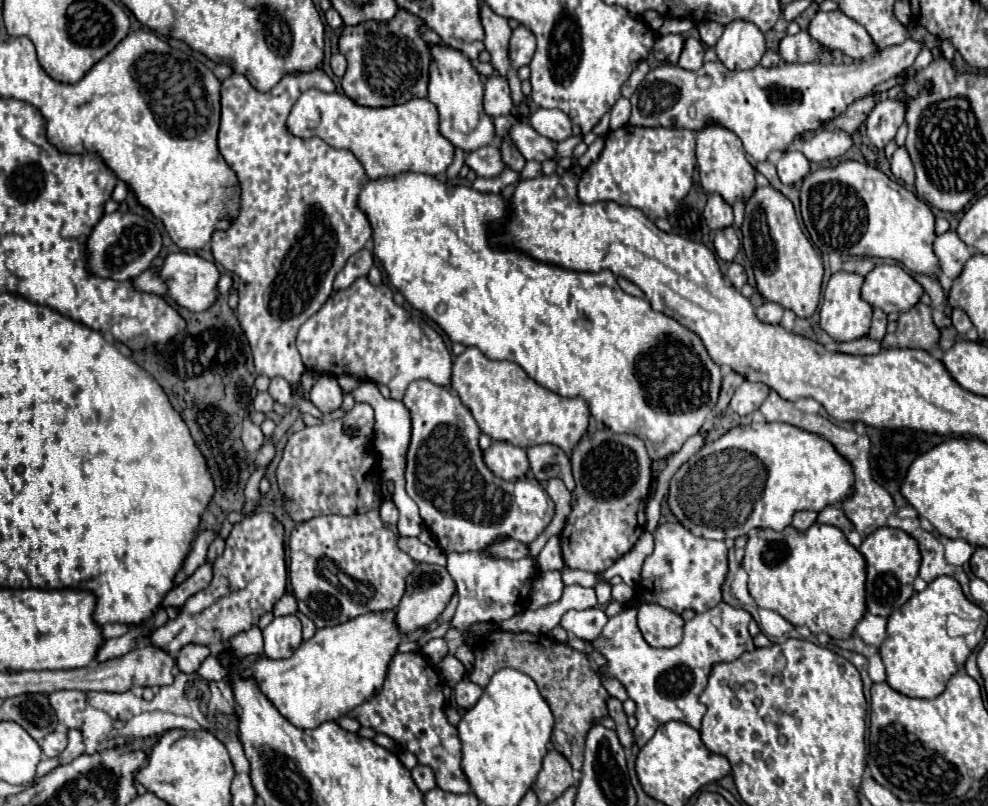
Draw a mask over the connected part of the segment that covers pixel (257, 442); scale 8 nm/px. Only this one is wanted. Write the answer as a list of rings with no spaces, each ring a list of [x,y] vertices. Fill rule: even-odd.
[[[246,416],[246,418],[242,420],[242,442],[244,442],[244,448],[246,448],[250,454],[256,454],[258,448],[264,444],[264,434],[262,434],[260,426],[252,422],[250,416]]]

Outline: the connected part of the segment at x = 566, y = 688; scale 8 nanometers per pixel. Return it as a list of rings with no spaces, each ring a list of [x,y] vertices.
[[[504,630],[488,632],[472,646],[472,650],[476,660],[474,660],[470,680],[476,682],[480,688],[486,688],[492,674],[498,672],[500,668],[516,668],[528,674],[538,684],[540,694],[544,696],[544,700],[548,702],[554,714],[554,720],[556,720],[554,728],[564,730],[572,744],[572,756],[568,762],[572,764],[574,770],[580,770],[588,730],[594,726],[594,720],[608,716],[608,708],[606,708],[608,692],[602,686],[594,668],[590,666],[588,656],[544,634],[504,632]]]

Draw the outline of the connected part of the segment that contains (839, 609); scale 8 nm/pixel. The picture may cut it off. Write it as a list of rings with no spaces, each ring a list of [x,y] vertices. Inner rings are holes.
[[[816,522],[806,532],[792,526],[782,532],[760,530],[748,538],[742,566],[750,576],[748,590],[758,608],[778,612],[794,626],[808,626],[812,634],[850,638],[866,614],[864,556],[836,526]]]

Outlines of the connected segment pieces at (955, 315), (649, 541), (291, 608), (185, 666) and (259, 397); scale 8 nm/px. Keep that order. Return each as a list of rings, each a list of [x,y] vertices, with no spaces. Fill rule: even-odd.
[[[954,308],[954,310],[952,310],[952,326],[956,328],[956,332],[958,332],[960,336],[964,336],[964,334],[972,328],[972,322],[970,322],[970,318],[968,318],[968,314],[966,314],[964,310]]]
[[[642,534],[640,542],[636,542],[636,546],[632,546],[632,550],[628,554],[624,554],[624,558],[616,560],[606,572],[604,578],[612,578],[612,576],[620,576],[628,586],[636,588],[640,582],[640,570],[644,564],[644,558],[652,552],[654,548],[654,536],[652,534]]]
[[[286,592],[278,602],[276,602],[276,606],[274,606],[274,616],[288,616],[288,614],[296,614],[298,612],[298,608],[296,608],[296,598],[290,594],[290,592]]]
[[[188,644],[180,650],[180,654],[176,656],[176,668],[184,674],[192,674],[198,670],[198,666],[202,664],[202,660],[210,654],[210,650],[206,646],[196,646],[196,644]]]
[[[258,392],[256,394],[256,398],[254,398],[254,410],[258,410],[258,412],[272,412],[272,406],[274,406],[274,400],[270,398],[270,394],[268,392]]]

